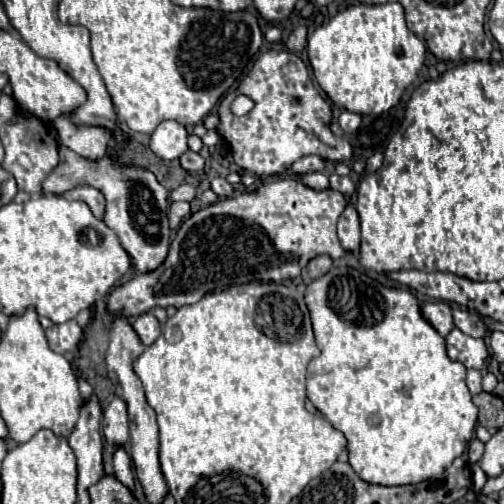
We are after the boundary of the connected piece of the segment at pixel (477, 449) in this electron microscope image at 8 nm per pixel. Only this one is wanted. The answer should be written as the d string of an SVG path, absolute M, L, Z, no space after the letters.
M474 438L474 440L470 442L470 448L468 448L468 460L470 460L470 464L478 462L478 460L482 458L482 454L484 454L484 444Z

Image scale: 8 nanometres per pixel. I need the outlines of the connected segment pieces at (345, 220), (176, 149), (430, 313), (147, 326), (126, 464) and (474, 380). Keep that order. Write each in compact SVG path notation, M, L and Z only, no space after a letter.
M352 204L346 206L346 210L342 212L342 216L338 220L338 238L340 238L342 246L350 252L356 252L360 248L360 220L358 220L358 212Z
M164 120L150 136L150 148L162 160L176 160L188 150L188 132L176 120Z
M428 302L422 304L422 314L424 318L442 334L450 334L450 330L454 328L454 320L452 320L452 310L446 302Z
M150 312L140 314L140 316L132 322L132 328L136 330L136 334L140 336L140 340L142 340L144 346L150 346L150 344L162 334L162 330L160 330L160 322L158 322L156 316L150 314Z
M118 448L114 454L114 472L116 478L126 484L126 488L130 488L130 492L134 492L134 476L130 470L130 456L124 452L124 448Z
M468 370L466 384L468 384L468 388L470 388L470 392L472 392L472 394L478 394L478 392L482 392L480 380L482 380L482 376L480 376L480 370Z

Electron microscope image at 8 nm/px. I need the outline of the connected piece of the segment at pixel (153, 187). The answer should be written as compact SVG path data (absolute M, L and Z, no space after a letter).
M58 146L60 164L42 182L42 190L48 194L64 194L78 186L92 186L104 194L104 222L116 232L124 250L132 256L138 272L150 272L158 268L170 244L168 226L168 190L156 180L156 176L140 166L118 162L116 156L104 156L100 160L86 160L66 146Z

